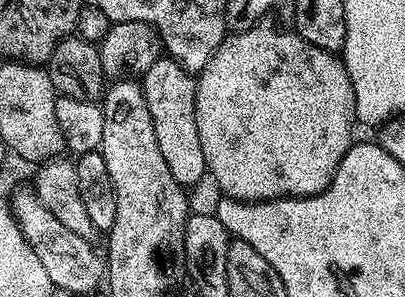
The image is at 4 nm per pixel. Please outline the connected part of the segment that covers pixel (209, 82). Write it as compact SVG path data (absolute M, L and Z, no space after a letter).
M256 25L228 34L227 38L221 41L217 53L209 57L205 69L198 72L195 85L197 137L201 137L201 153L205 153L207 175L215 178L216 185L223 190L222 194L226 198L240 199L243 203L263 203L266 199L303 199L307 195L321 193L333 181L345 153L351 147L351 123L356 122L355 94L342 58L325 49L317 49L317 45L309 45L309 41L296 35L294 30L278 31L275 27L267 26Z

